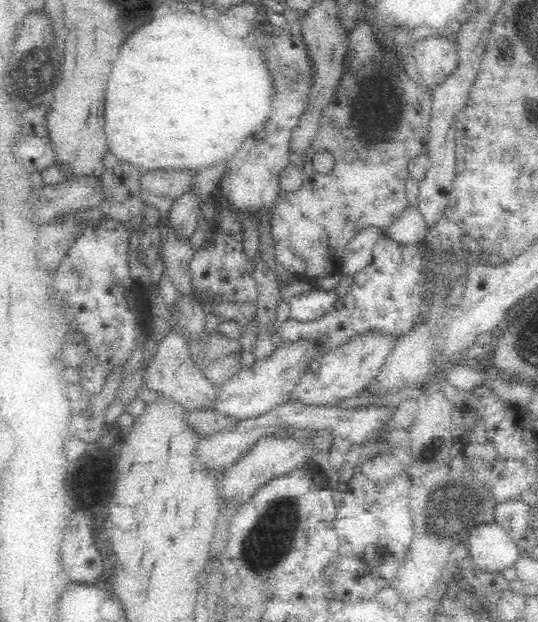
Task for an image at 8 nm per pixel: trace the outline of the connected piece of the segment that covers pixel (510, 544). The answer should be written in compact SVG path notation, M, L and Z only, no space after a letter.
M497 523L474 528L466 542L471 559L484 572L511 572L522 555L511 536Z

